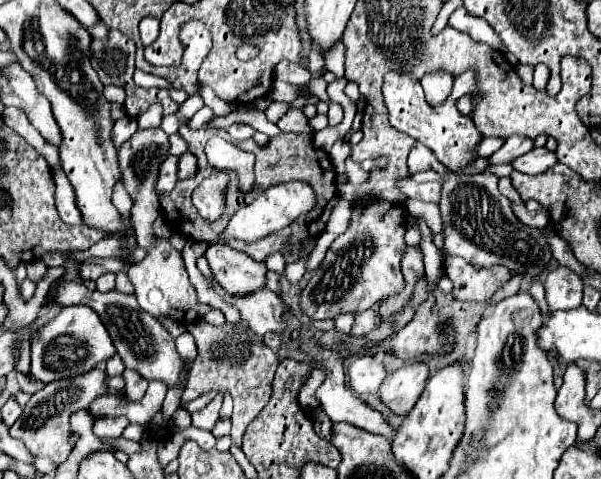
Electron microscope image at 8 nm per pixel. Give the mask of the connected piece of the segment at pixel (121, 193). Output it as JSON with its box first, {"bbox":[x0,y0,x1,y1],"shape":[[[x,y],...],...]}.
{"bbox":[113,182,133,220],"shape":[[[119,182],[117,186],[115,186],[115,190],[113,190],[113,204],[115,204],[115,208],[119,210],[119,214],[123,216],[123,220],[127,220],[127,218],[131,218],[131,204],[133,204],[133,200],[131,200],[131,196],[127,194],[127,190],[123,188],[123,184]]]}

